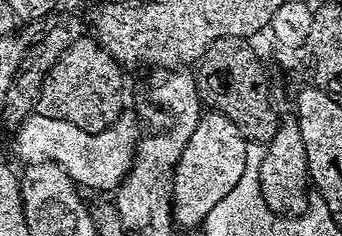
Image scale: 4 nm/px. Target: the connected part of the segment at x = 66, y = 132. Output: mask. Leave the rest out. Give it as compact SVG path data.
M34 112L33 116L16 130L17 153L25 163L49 162L61 165L63 171L77 182L82 190L109 189L116 190L124 181L129 168L137 155L137 147L143 136L143 130L130 115L122 115L98 133L88 133L88 128L75 121L51 119L47 115Z

